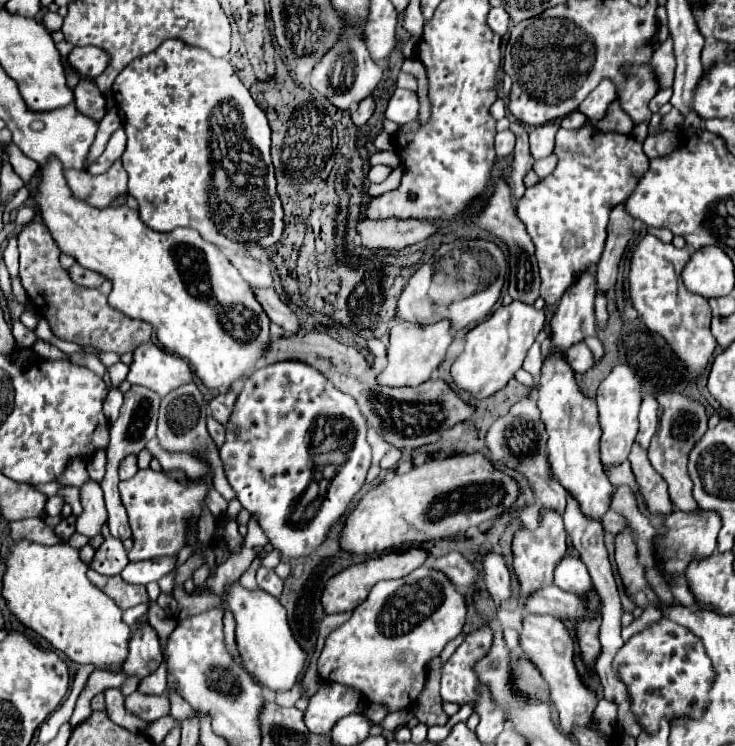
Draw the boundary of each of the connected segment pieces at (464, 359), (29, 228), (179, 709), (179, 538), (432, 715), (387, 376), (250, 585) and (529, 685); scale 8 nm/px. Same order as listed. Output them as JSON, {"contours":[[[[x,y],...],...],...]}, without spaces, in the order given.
{"contours":[[[[518,300],[494,310],[486,322],[480,322],[466,334],[464,350],[452,364],[452,378],[456,386],[470,392],[476,400],[484,400],[504,388],[514,372],[522,368],[528,348],[534,344],[544,326],[544,318],[544,310],[536,310],[532,304]]],[[[34,220],[22,228],[18,236],[18,250],[20,278],[28,300],[34,304],[38,314],[48,320],[50,330],[56,338],[116,354],[134,352],[136,346],[150,342],[152,326],[148,322],[132,320],[108,306],[108,294],[112,290],[112,284],[108,280],[100,288],[82,288],[70,280],[68,272],[58,262],[60,250],[44,222]]],[[[168,688],[166,696],[170,698],[170,716],[174,716],[176,720],[184,720],[184,718],[194,716],[194,710],[190,708],[190,704],[180,694],[174,694],[174,690]]],[[[138,470],[134,478],[120,482],[118,490],[120,490],[120,500],[128,512],[130,518],[130,528],[132,528],[132,538],[134,538],[134,548],[128,552],[128,560],[130,562],[140,562],[140,560],[150,560],[154,556],[176,556],[184,546],[186,546],[186,530],[190,526],[196,528],[196,522],[200,518],[200,506],[204,504],[206,492],[212,488],[212,474],[208,478],[204,478],[200,484],[192,484],[192,486],[182,486],[176,480],[168,478],[162,472],[154,472],[154,470]]],[[[434,670],[434,672],[428,674],[426,686],[424,686],[422,694],[416,700],[414,714],[426,726],[446,724],[448,722],[448,716],[442,710],[442,698],[438,694],[438,686],[440,686],[440,670]]],[[[394,320],[392,328],[390,328],[388,350],[386,350],[388,364],[378,374],[378,384],[390,386],[390,388],[400,388],[400,386],[418,386],[418,384],[430,380],[432,370],[444,360],[444,354],[446,354],[450,342],[452,342],[452,330],[450,330],[450,322],[446,322],[446,320],[430,324],[430,326]]],[[[256,557],[249,568],[243,573],[243,575],[240,578],[240,583],[245,588],[248,588],[250,590],[256,590],[258,588],[257,582],[256,582],[256,572],[258,568],[261,565],[261,558]]],[[[512,660],[512,670],[514,670],[514,676],[516,676],[516,682],[518,686],[524,690],[524,692],[530,692],[534,698],[540,698],[540,700],[548,700],[548,688],[546,688],[546,682],[544,678],[540,676],[540,672],[534,668],[532,662],[528,660]]]]}

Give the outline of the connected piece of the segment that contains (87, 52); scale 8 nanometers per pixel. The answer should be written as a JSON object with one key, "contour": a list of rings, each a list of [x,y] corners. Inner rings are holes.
{"contour":[[[82,46],[82,48],[74,48],[70,52],[68,60],[80,74],[96,78],[108,68],[110,54],[102,48],[96,48],[96,46]]]}

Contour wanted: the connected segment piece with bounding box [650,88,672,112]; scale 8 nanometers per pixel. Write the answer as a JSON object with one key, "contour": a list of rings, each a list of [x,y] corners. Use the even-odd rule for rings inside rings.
{"contour":[[[672,88],[660,90],[660,92],[650,100],[650,110],[652,110],[652,112],[658,112],[658,108],[670,100],[670,96],[672,96]]]}

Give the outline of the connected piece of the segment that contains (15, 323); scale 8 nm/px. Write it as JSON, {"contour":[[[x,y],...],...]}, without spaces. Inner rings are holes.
{"contour":[[[10,318],[10,322],[12,322],[12,334],[14,334],[16,344],[22,346],[22,348],[32,348],[34,342],[38,340],[38,336],[36,336],[32,330],[28,330],[20,320]]]}

